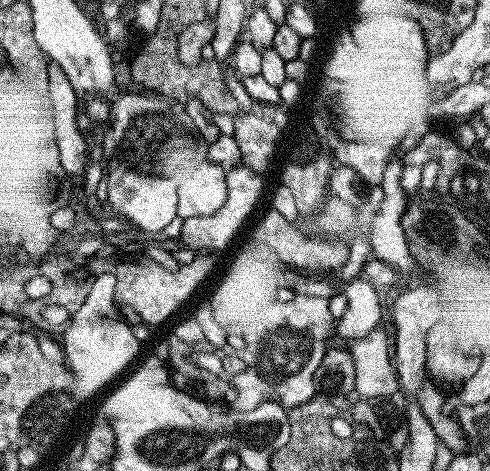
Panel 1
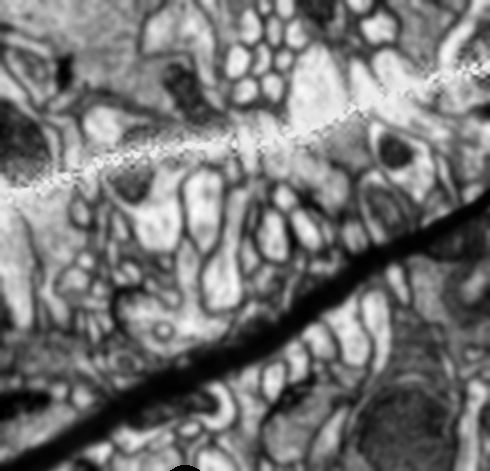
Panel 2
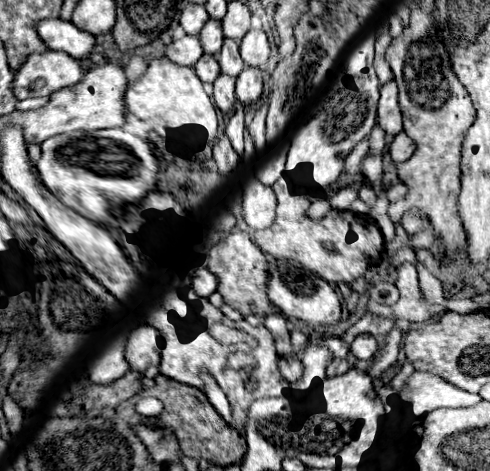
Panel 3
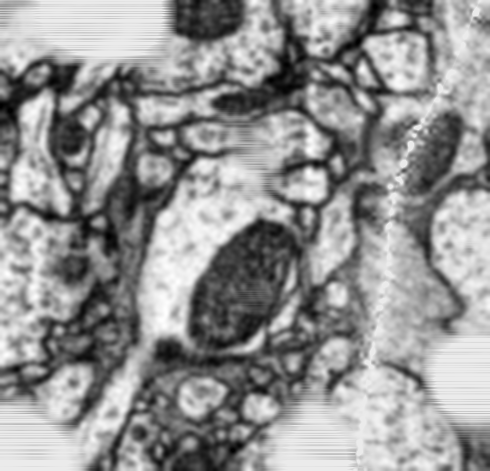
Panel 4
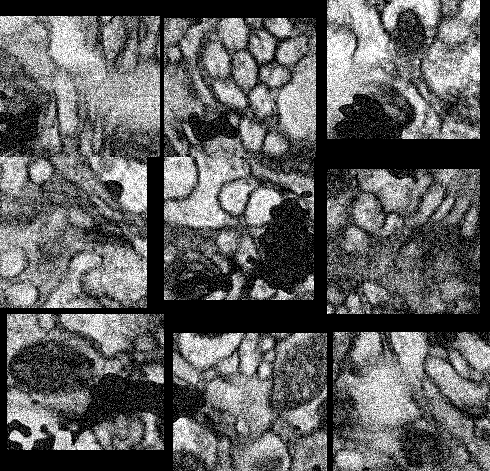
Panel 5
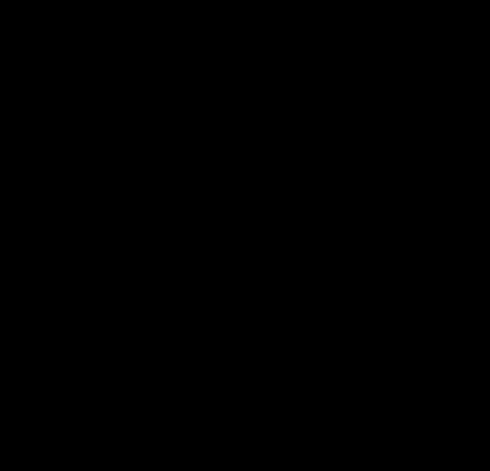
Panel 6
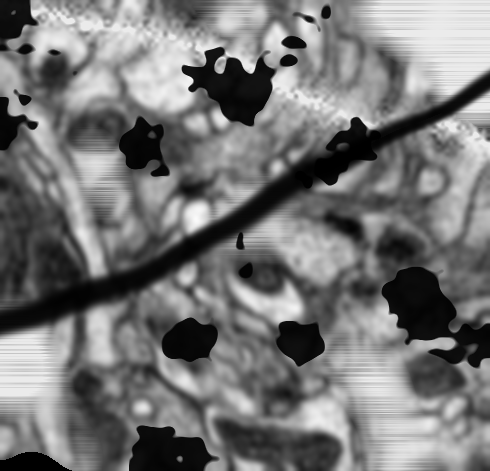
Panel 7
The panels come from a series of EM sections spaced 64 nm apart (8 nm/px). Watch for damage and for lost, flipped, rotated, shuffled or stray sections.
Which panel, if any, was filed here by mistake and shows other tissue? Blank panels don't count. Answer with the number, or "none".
4

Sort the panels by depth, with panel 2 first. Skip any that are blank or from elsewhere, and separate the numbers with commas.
2, 3, 7, 1, 5

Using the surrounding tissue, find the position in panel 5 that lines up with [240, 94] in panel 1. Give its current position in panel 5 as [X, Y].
[209, 101]

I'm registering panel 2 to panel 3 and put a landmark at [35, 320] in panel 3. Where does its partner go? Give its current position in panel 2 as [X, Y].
[483, 250]

